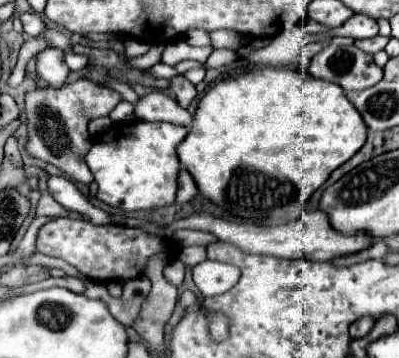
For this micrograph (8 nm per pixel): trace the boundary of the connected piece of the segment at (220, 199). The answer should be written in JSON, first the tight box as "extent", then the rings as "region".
{"extent":[176,66,366,224],"region":[[[266,66],[266,68],[254,68],[246,74],[240,74],[236,78],[226,78],[226,80],[220,80],[218,84],[214,84],[200,100],[198,104],[198,110],[194,114],[194,124],[188,132],[188,136],[182,140],[182,144],[176,148],[176,154],[178,154],[178,160],[180,164],[192,174],[196,186],[198,186],[198,192],[208,198],[210,202],[214,202],[216,206],[228,210],[232,216],[238,216],[242,220],[256,220],[256,222],[268,222],[268,224],[274,224],[274,222],[282,222],[290,216],[300,216],[306,200],[328,180],[328,176],[338,168],[342,166],[346,160],[350,160],[366,142],[366,126],[364,126],[364,120],[360,118],[360,112],[348,102],[348,98],[344,96],[344,92],[340,90],[340,86],[332,86],[330,82],[324,82],[320,78],[312,78],[312,76],[304,76],[300,72],[296,72],[294,68],[274,68],[274,66]]]}

